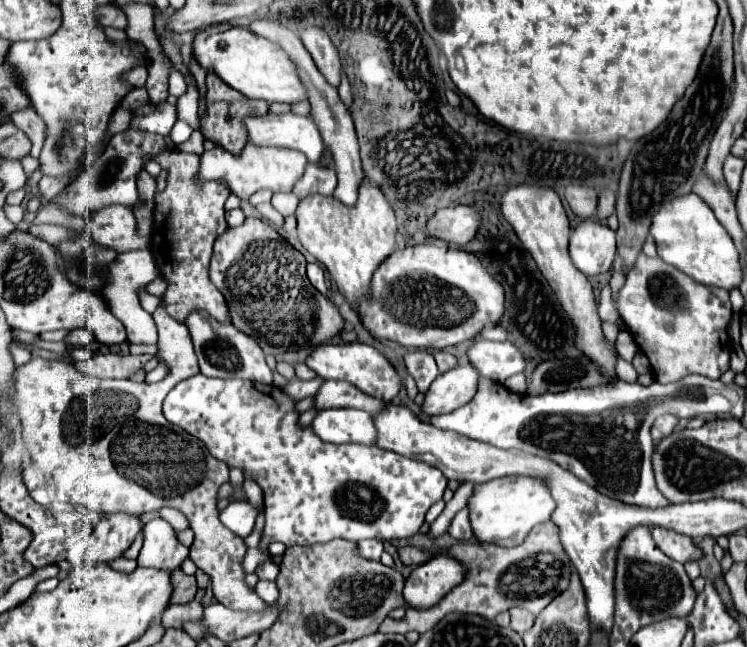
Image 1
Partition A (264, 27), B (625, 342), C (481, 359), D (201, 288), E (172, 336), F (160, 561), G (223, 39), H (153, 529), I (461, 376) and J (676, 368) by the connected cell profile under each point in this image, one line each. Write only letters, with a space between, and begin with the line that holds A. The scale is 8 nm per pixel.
A
B
C
D
E
F H
G
I
J

